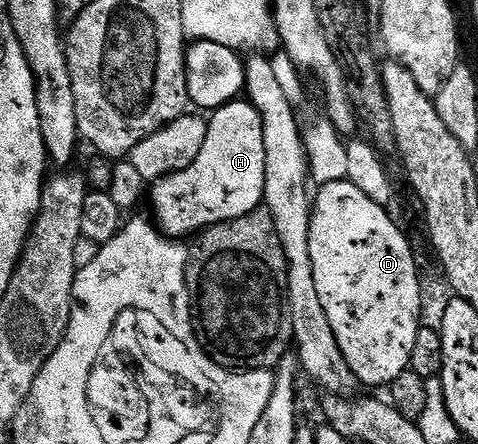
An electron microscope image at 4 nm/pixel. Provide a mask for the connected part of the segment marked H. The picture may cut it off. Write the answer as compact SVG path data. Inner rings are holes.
M248 99L232 100L220 109L212 110L207 121L207 135L203 139L203 147L191 167L152 182L151 189L153 213L157 216L156 228L170 239L186 239L185 237L189 236L192 238L202 229L209 229L231 219L239 219L262 208L265 199L265 148L261 112Z

